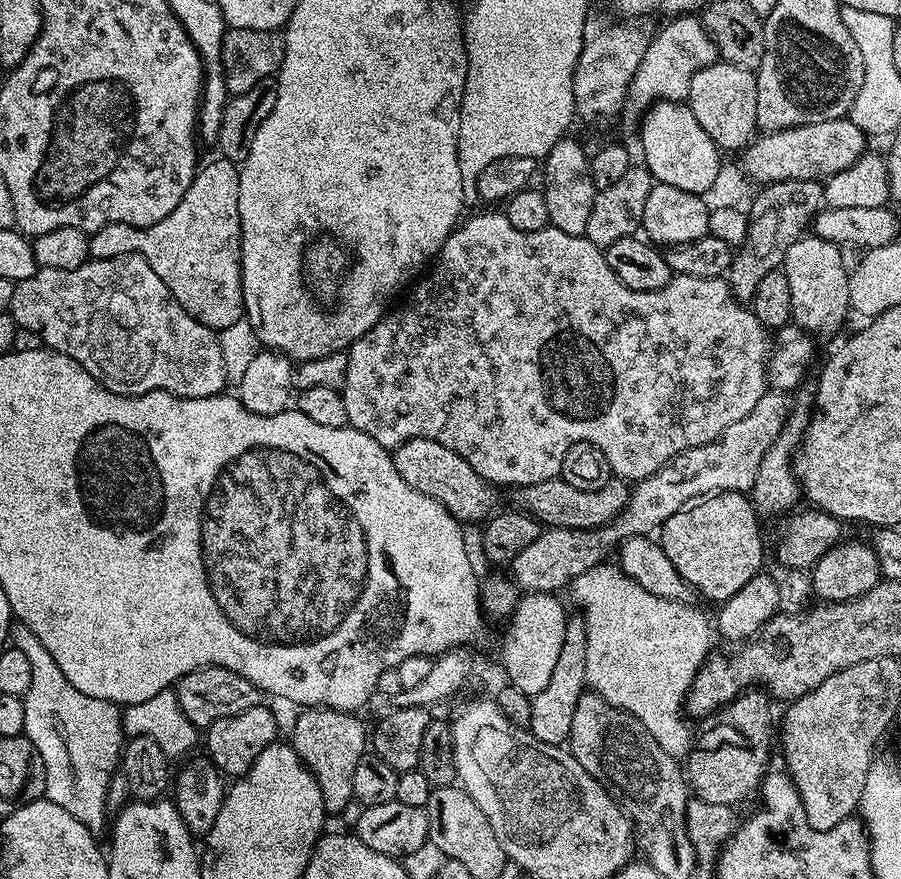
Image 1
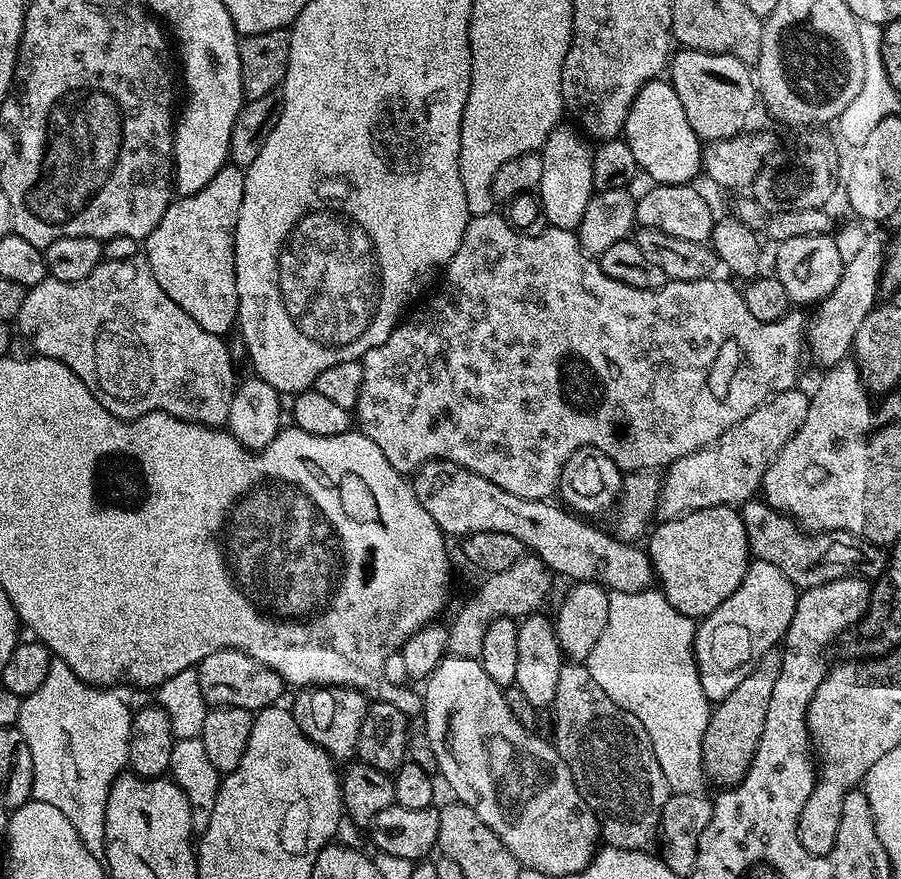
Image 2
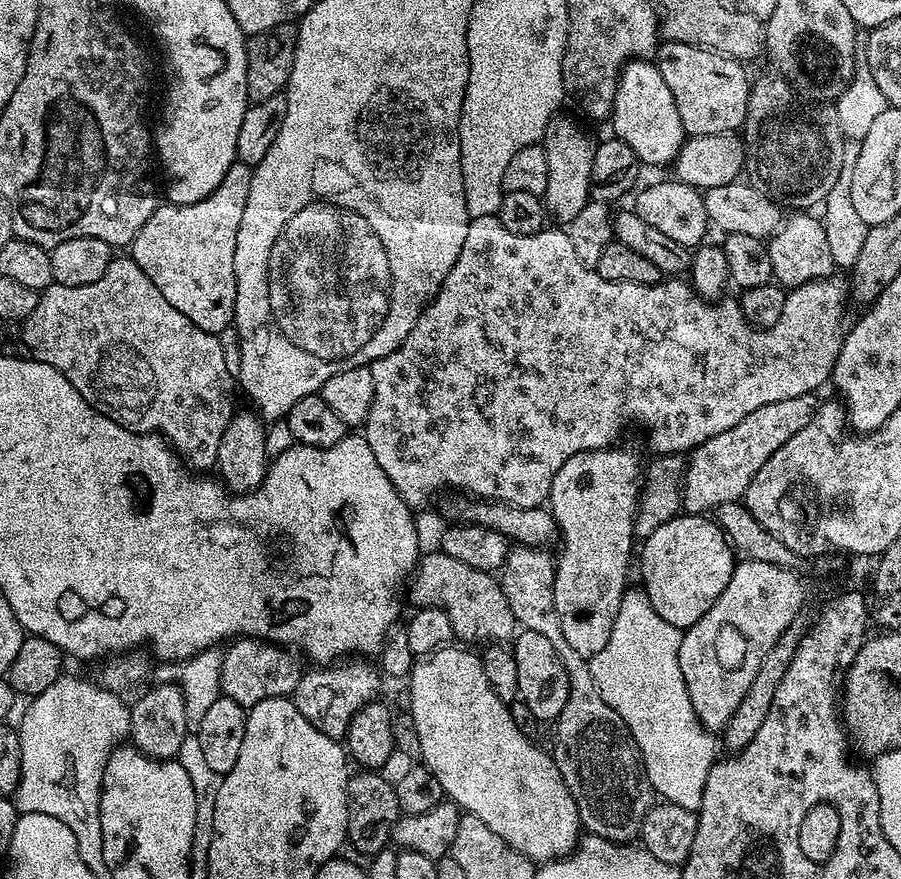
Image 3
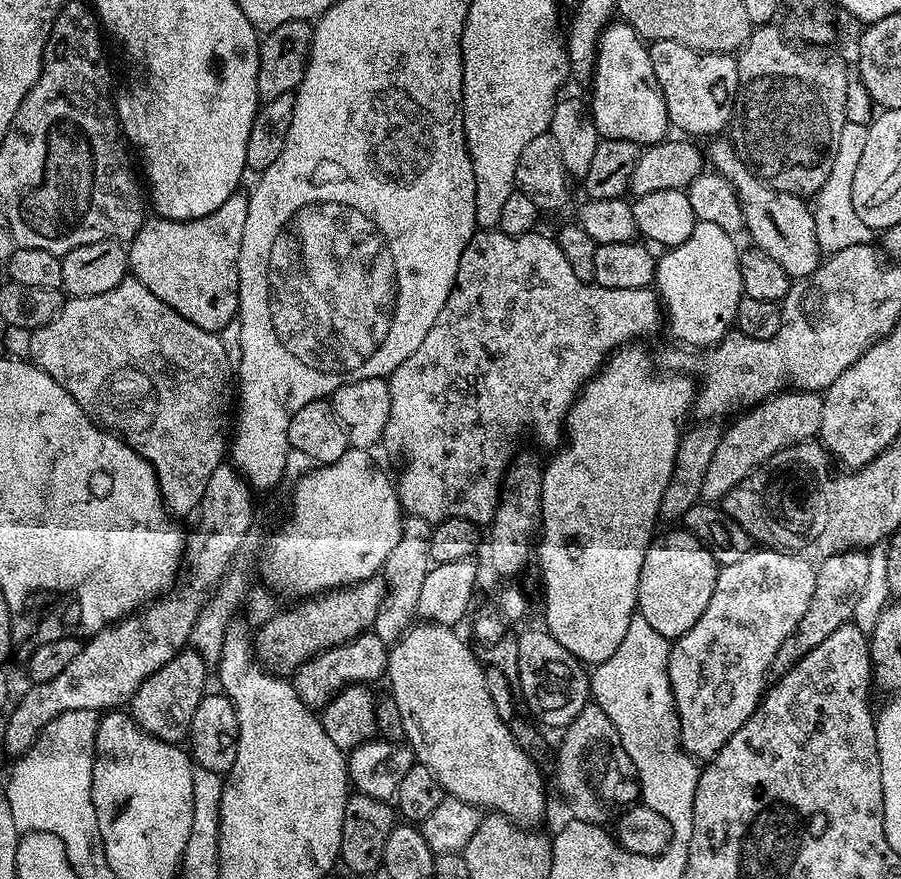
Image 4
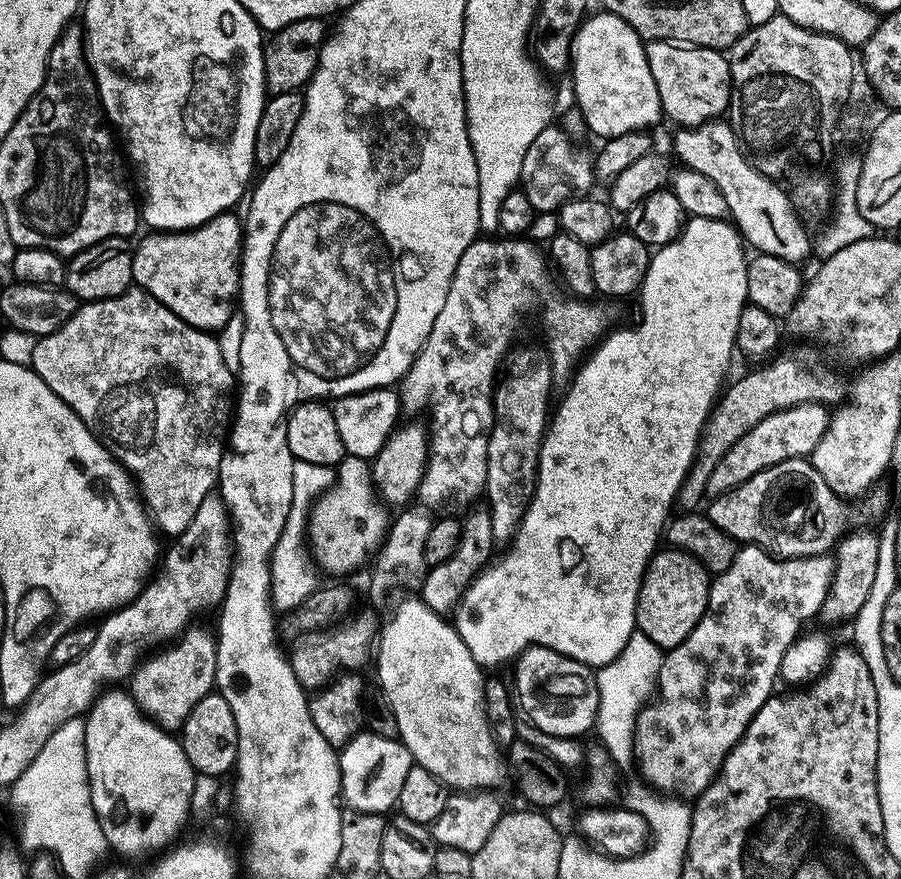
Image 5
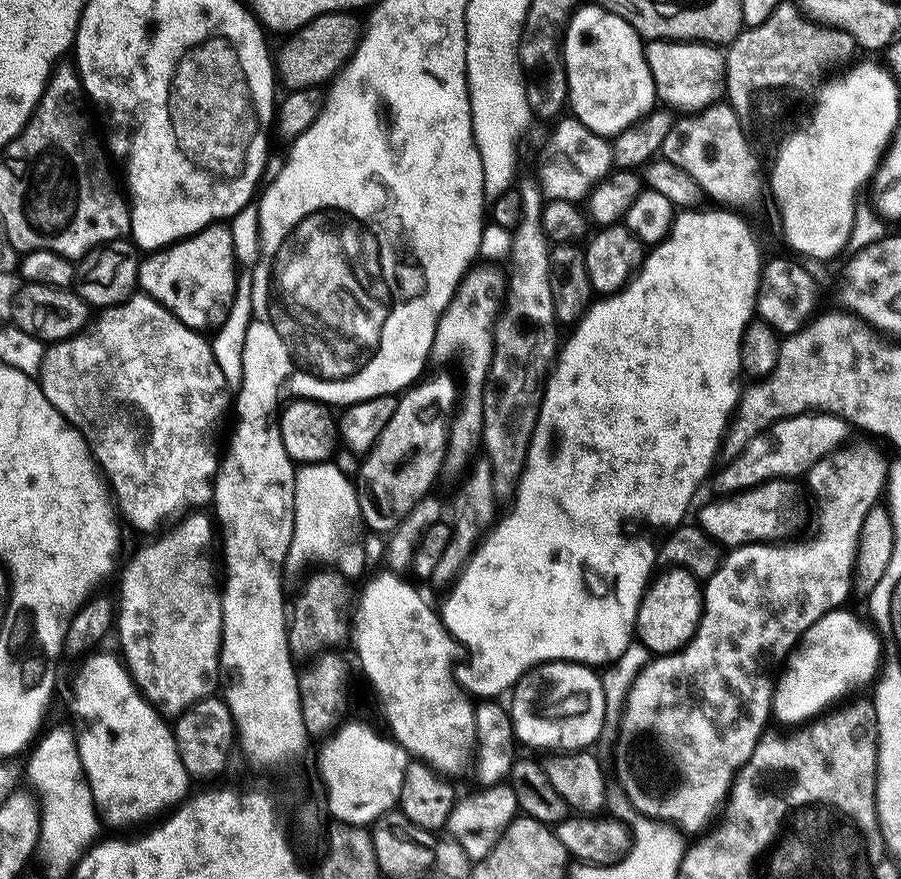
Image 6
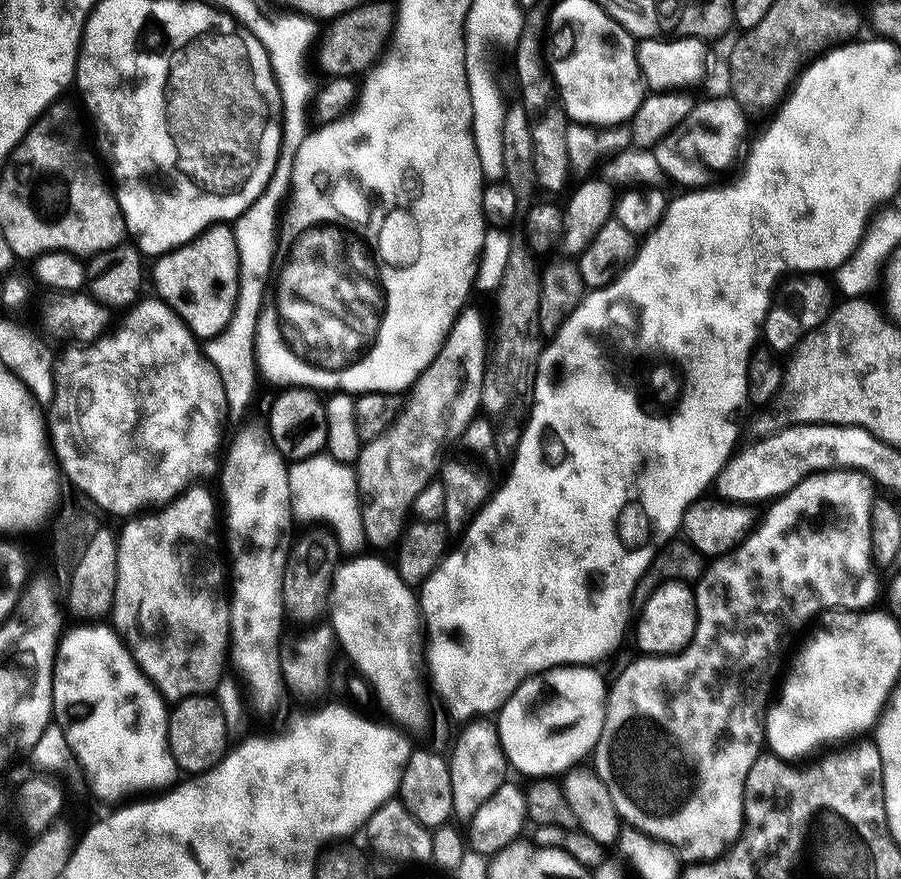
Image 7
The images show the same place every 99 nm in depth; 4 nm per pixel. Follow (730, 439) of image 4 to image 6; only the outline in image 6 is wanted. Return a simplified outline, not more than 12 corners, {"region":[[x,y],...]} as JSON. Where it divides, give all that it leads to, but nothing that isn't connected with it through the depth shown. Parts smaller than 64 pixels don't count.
{"region":[[840,416],[779,420],[717,471],[720,494],[803,477],[850,433]]}

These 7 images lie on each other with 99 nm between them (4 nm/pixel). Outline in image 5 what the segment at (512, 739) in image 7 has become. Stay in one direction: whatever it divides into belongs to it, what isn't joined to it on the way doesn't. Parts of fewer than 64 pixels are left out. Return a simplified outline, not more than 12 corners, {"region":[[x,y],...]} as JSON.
{"region":[[549,648],[517,656],[519,711],[580,738],[598,714],[596,673]]}

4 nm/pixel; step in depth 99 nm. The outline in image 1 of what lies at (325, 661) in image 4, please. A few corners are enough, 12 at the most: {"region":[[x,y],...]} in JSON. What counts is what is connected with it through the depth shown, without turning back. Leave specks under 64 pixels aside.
{"region":[[305,708],[290,743],[322,790],[325,813],[354,798],[366,754],[356,714]]}

